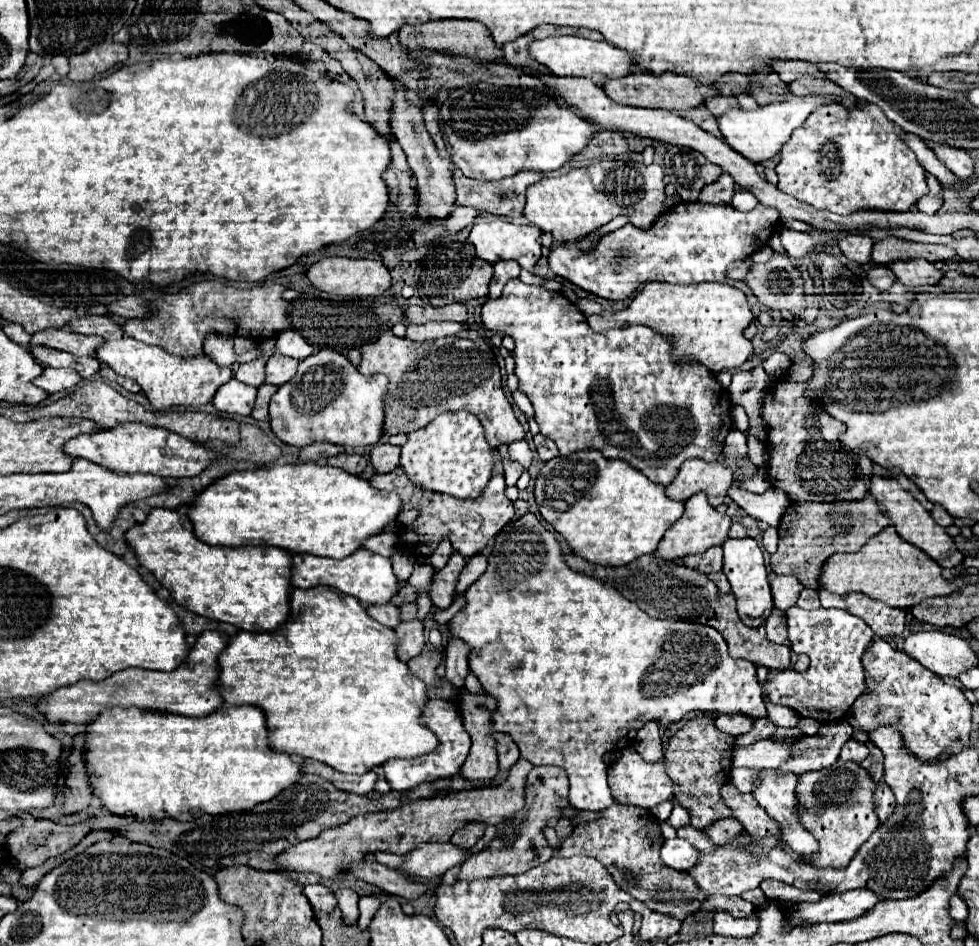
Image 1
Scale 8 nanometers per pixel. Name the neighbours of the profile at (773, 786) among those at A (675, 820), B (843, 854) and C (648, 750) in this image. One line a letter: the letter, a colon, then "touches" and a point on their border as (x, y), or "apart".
A: apart
B: touches (803, 824)
C: apart

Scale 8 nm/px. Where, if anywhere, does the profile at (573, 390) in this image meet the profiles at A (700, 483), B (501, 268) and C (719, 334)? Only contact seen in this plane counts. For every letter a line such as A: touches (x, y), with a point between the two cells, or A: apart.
A: touches (690, 459)
B: touches (503, 289)
C: touches (657, 333)

